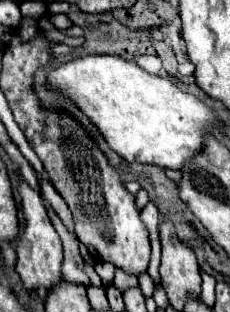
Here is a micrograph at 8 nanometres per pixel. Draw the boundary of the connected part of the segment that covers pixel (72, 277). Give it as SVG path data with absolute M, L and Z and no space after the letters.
M48 208L48 216L50 216L50 220L52 220L52 224L54 224L54 228L56 228L56 232L58 232L62 244L64 244L62 274L64 274L66 282L82 284L82 286L88 288L88 286L90 286L90 280L88 280L88 276L86 276L86 272L84 272L84 260L82 260L82 256L80 256L76 238L74 238L72 234L68 234L66 226L58 220L58 214L56 214L52 208Z

